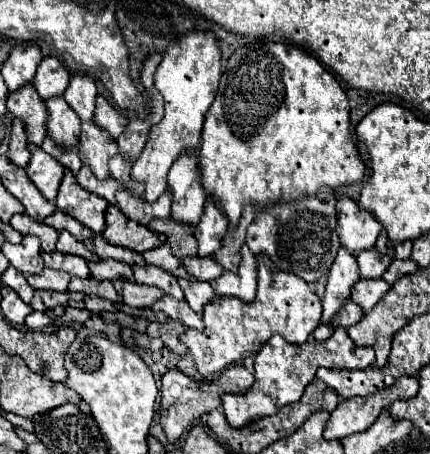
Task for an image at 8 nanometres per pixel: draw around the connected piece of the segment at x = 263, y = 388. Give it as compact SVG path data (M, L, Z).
M335 329L335 333L323 343L309 339L303 345L291 345L281 335L273 335L269 339L269 343L265 343L261 353L257 353L257 357L255 357L255 383L253 383L251 391L223 397L225 417L233 429L243 429L245 425L249 425L253 421L275 415L285 405L295 403L303 395L305 387L309 383L313 383L319 367L359 371L359 369L371 367L373 361L375 361L373 349L353 347L345 329Z

